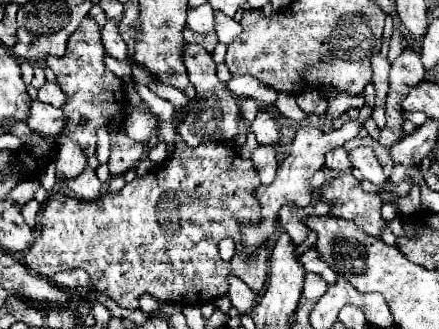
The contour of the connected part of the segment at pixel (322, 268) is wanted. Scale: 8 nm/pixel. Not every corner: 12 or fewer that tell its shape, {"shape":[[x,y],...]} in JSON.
{"shape":[[312,247],[300,257],[300,265],[336,283],[336,275]]}

